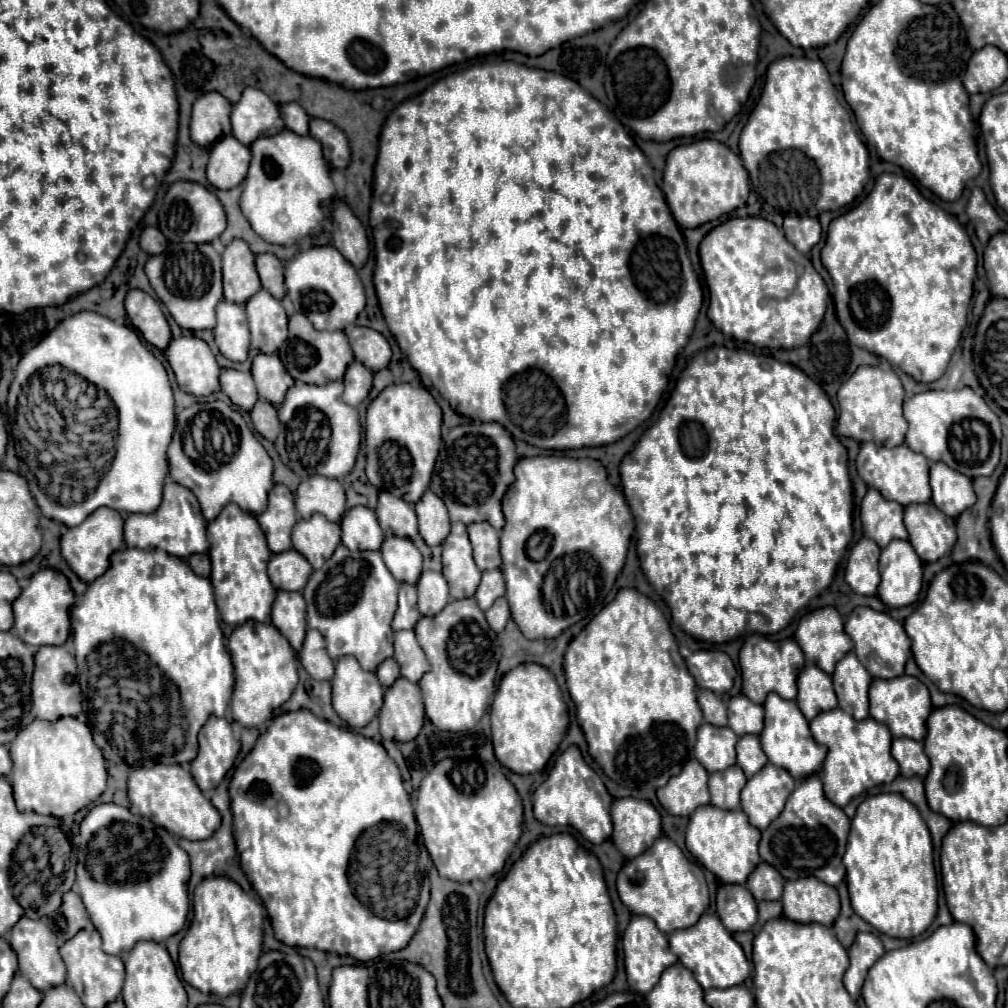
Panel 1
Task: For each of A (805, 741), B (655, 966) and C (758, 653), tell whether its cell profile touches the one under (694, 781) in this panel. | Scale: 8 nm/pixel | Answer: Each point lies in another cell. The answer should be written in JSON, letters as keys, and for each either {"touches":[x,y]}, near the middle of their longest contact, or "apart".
{"A":"apart","B":"apart","C":"apart"}

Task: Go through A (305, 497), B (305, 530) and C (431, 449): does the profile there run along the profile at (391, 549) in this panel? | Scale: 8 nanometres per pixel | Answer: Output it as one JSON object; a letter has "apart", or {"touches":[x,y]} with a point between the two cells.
{"A":"apart","B":"apart","C":"apart"}

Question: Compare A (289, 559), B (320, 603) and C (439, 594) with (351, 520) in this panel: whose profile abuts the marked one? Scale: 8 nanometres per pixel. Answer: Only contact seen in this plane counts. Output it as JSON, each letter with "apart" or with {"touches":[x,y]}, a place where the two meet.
{"A":"apart","B":{"touches":[358,549]},"C":"apart"}

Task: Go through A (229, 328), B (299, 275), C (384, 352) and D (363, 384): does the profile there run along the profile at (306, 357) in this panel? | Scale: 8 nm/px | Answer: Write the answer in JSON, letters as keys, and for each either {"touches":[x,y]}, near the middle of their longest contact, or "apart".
{"A":"apart","B":{"touches":[314,325]},"C":{"touches":[349,343]},"D":{"touches":[346,369]}}

